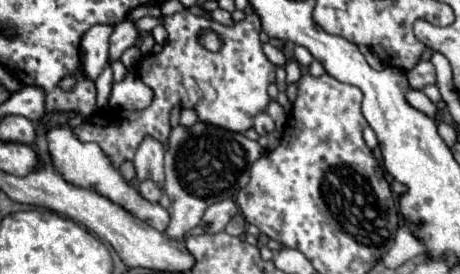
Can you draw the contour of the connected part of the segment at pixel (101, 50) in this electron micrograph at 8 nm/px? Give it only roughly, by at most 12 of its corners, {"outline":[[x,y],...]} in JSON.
{"outline":[[93,26],[81,40],[85,60],[107,58],[113,26]]}

